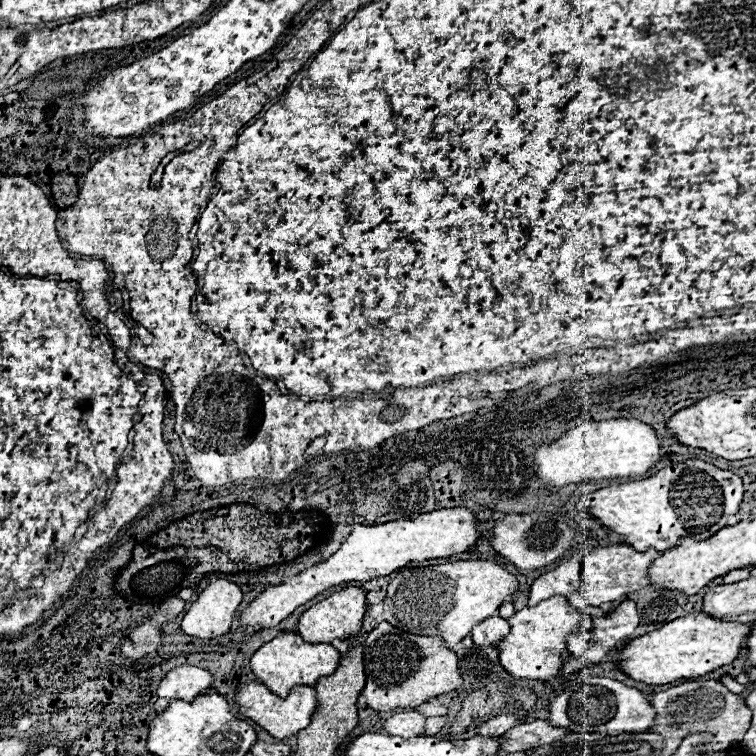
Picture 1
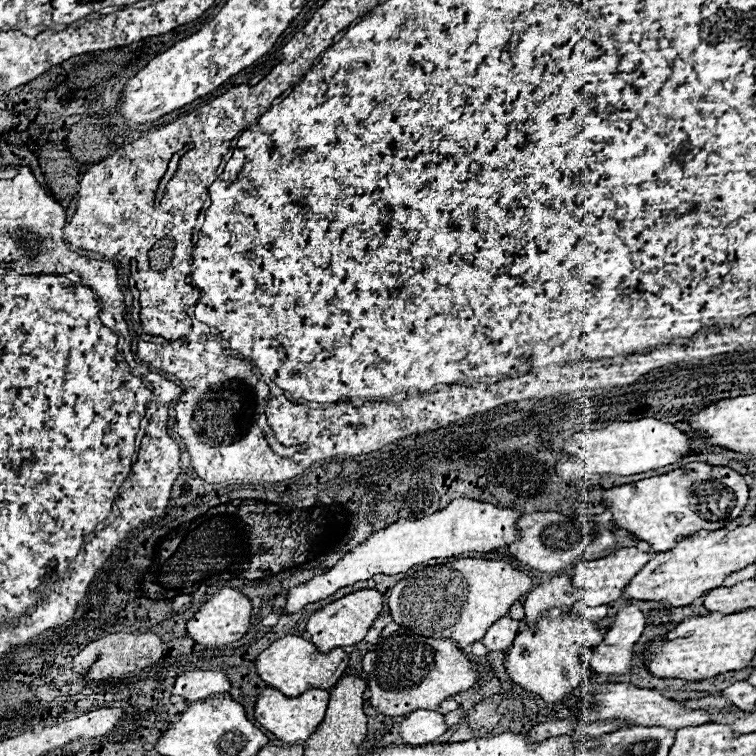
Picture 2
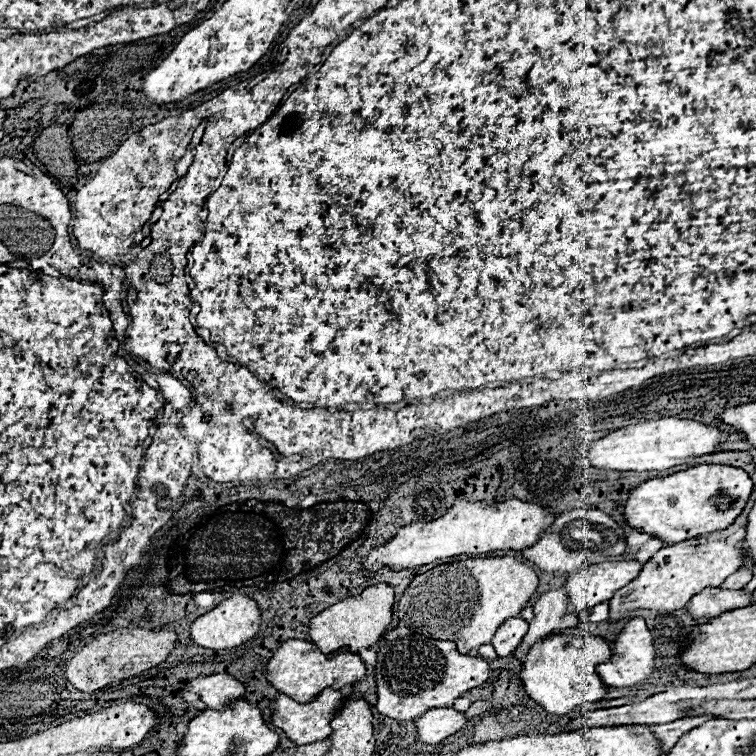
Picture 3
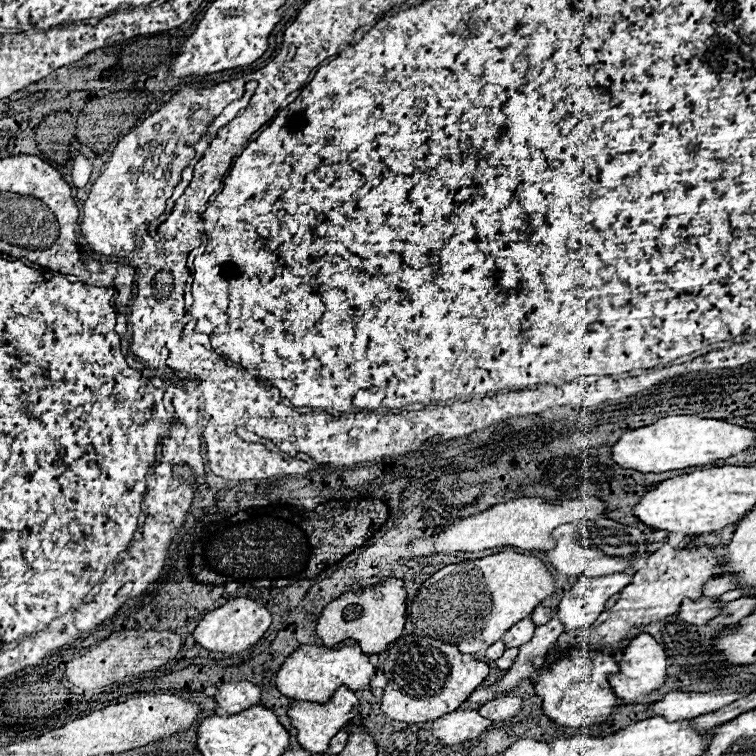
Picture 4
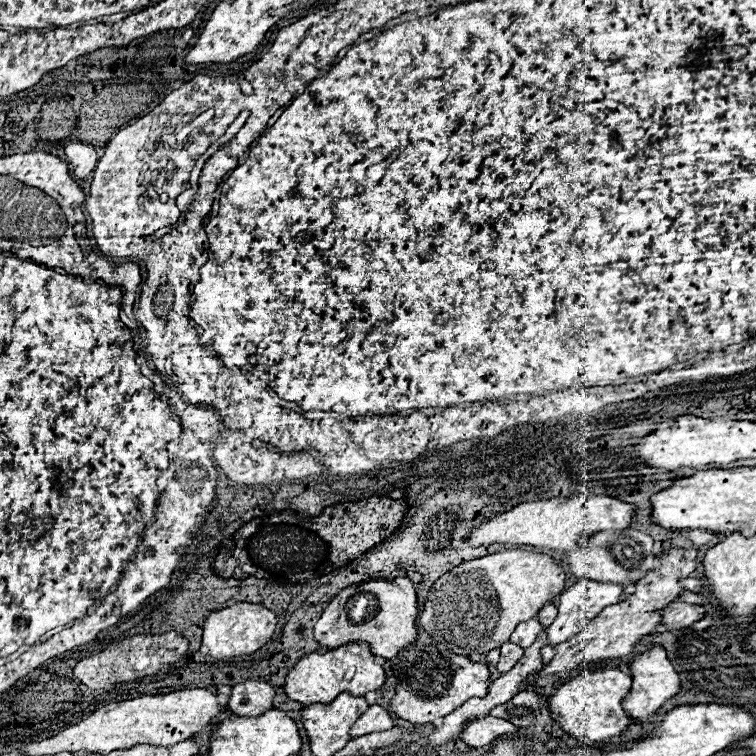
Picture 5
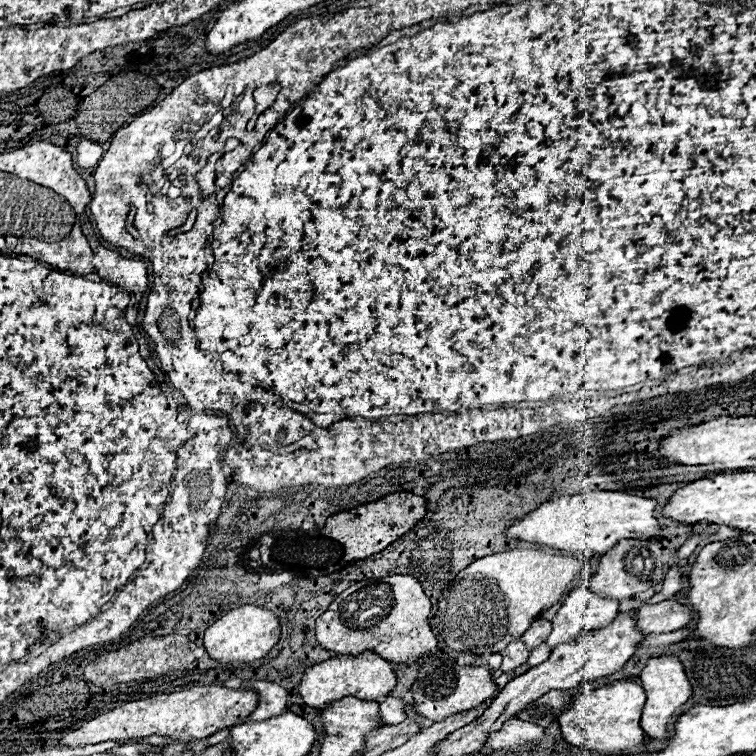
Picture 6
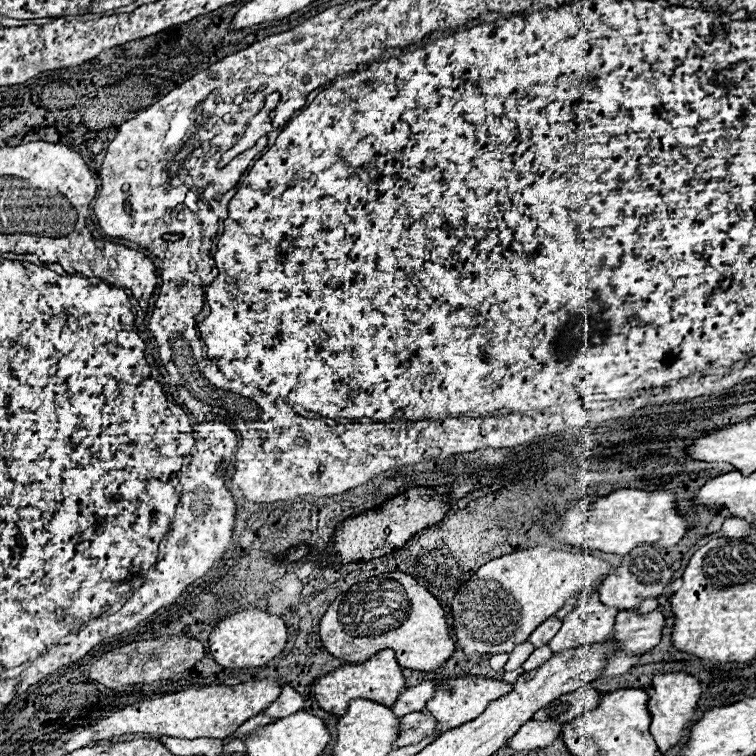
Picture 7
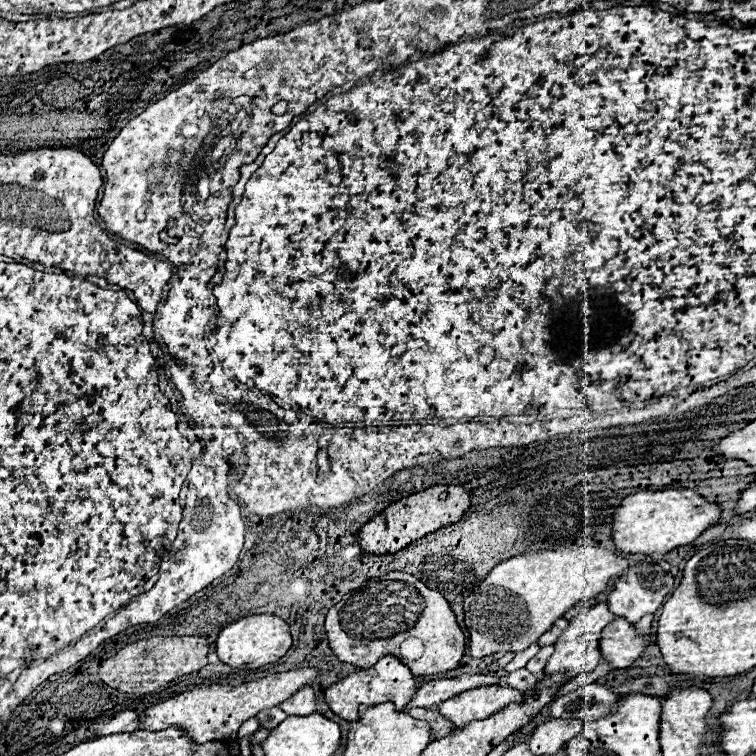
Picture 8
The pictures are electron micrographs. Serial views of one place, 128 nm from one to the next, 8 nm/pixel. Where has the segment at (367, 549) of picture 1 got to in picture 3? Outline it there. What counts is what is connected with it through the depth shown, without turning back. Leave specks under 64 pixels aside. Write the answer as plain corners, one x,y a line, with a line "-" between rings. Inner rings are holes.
456,498
454,506
446,510
436,520
412,522
402,528
386,542
376,546
360,564
364,570
378,570
388,566
390,570
406,570
420,568
424,564
434,562
436,558
450,558
458,554
484,554
496,550
524,550
540,538
542,530
552,522
554,512
550,508
542,508
538,504
522,502
522,500
506,500
506,502
470,502
464,498

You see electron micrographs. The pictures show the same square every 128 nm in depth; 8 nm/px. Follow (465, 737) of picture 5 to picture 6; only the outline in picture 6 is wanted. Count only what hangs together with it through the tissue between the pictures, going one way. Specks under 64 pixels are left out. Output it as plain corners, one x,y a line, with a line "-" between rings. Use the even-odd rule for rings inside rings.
512,718
512,720
504,722
504,726
500,730
492,732
486,738
486,746
494,748
494,750
500,750
500,748
512,750
512,748
516,748
520,744
540,740
542,736
544,736
544,728
534,726
532,722
522,722
522,720

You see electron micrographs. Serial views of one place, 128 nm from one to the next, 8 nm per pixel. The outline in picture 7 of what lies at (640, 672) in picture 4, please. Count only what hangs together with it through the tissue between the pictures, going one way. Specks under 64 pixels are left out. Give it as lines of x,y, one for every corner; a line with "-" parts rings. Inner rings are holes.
664,670
654,672
652,686
648,690
648,710
650,710
650,732
660,752
668,752
682,740
682,736
686,736
696,716
698,698
700,698
700,682
694,676
686,672
664,672

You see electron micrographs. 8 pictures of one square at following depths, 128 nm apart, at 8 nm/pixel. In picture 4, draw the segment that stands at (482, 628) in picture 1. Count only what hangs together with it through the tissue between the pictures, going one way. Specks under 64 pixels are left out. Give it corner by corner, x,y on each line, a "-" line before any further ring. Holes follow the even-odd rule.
524,618
524,620
516,622
516,624
504,634
504,638
502,638
506,650
512,648
512,646
518,648
518,646
522,646
524,642
528,642
528,640
532,638
532,634
534,634
534,628
536,628
536,626
532,624
530,618

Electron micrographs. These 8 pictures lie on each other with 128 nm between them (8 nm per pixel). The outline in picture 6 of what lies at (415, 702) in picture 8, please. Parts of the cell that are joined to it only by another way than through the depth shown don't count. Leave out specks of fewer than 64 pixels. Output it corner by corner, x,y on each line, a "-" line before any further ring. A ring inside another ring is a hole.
388,696
386,700
378,702
378,712
380,712
380,722
384,726
392,726
396,722
402,722
408,714
406,714
406,704
400,698
392,698

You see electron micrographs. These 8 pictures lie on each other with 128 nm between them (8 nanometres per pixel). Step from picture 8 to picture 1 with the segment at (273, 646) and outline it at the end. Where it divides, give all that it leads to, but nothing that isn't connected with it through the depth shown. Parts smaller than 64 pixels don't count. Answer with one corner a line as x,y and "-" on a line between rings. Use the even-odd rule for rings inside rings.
222,578
210,580
210,584
200,592
198,600
194,600
184,614
180,624
182,632
206,640
228,634
240,602
242,592
234,582

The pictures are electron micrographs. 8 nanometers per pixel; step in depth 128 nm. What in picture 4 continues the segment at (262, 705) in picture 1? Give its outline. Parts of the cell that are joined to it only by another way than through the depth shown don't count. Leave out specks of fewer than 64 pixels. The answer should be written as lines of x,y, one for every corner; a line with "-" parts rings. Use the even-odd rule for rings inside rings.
338,688
326,704
314,704
314,702
302,702
292,700
292,706
288,708
290,724
296,730
296,740
304,750
310,750
314,754
324,754
328,748
330,738
340,732
348,722
352,722
358,714
358,698
348,688

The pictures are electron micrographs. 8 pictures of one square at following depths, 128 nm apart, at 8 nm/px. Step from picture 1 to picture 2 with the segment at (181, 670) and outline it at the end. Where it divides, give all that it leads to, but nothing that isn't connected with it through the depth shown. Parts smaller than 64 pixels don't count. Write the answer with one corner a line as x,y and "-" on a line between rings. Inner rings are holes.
188,670
182,672
172,688
174,696
182,696
188,702
204,700
218,692
228,692
230,682
222,672
214,670

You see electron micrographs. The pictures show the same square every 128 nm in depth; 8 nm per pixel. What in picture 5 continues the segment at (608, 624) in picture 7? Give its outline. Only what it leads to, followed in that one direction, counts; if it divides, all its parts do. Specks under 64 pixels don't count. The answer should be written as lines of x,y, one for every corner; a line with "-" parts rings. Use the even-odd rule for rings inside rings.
580,578
572,588
564,590
560,596
560,606
558,606
558,616
552,622
552,626
548,626
548,642
552,646
562,644
564,640
576,636
580,630
584,630
584,626
596,618
596,614
600,614
600,610
604,610
606,606
612,606
616,602
620,602
620,594
622,594
620,584
614,582
592,582
590,578

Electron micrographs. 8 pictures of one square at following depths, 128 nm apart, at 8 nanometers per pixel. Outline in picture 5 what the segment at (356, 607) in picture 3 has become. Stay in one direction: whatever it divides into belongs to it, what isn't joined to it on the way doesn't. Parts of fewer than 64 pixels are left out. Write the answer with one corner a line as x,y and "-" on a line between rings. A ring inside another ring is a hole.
394,578
394,580
376,580
376,582
362,582
362,584
350,584
348,588
340,590
332,598
332,602
326,606
322,616
318,618
314,626
314,638
320,642
320,646
326,648
338,648
342,644
352,644
352,642
368,642
372,654
382,656
382,658
394,658
404,646
414,642
416,638
416,616
418,616
418,606
416,606
416,590
408,578
-
354,594
356,596
372,596
372,604
368,604
362,612
362,616
352,620
354,610

